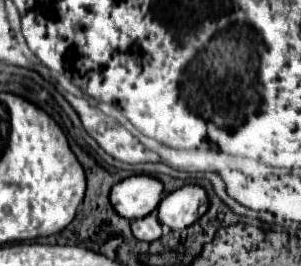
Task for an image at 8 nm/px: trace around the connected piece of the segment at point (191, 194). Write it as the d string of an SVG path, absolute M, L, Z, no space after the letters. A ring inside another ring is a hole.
M185 185L169 193L159 205L159 219L169 229L185 229L193 225L207 209L207 191L199 185Z

